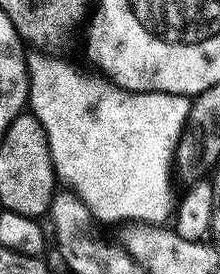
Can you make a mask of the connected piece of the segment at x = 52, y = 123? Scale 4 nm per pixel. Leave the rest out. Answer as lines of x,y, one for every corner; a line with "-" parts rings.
44,49
27,52
27,106
44,126
57,176
68,182
65,184
76,192
77,199
92,210
101,224
167,224
174,211
172,171
174,175
176,147
185,138
192,99
161,91
123,91
100,79
88,81
78,75
66,60
55,59
48,53

